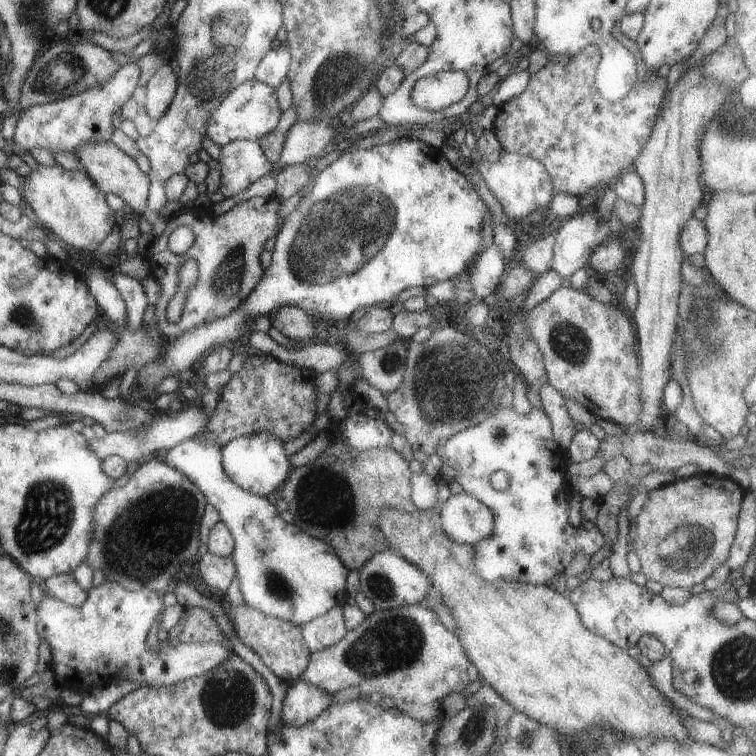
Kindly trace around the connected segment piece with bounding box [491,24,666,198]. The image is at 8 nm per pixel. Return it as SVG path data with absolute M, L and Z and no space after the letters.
M614 24L612 35L621 43L636 61L636 79L630 90L617 101L608 101L597 93L594 76L599 62L599 49L595 45L587 45L577 55L548 55L545 64L537 72L529 75L525 90L508 100L497 109L492 132L500 142L504 151L537 159L547 171L553 193L565 193L581 198L592 188L602 192L625 170L627 165L647 142L657 108L663 100L665 78L657 76L655 70L648 69L642 61L639 47L634 40L627 38Z

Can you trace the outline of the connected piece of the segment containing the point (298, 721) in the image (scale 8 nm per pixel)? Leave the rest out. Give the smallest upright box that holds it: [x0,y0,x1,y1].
[281,679,332,727]

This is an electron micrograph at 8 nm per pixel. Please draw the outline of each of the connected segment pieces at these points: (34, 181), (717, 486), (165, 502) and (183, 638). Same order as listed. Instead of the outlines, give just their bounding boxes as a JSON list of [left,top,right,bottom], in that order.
[[20,164,114,251],[630,470,746,589],[83,460,207,595],[177,607,226,643]]

